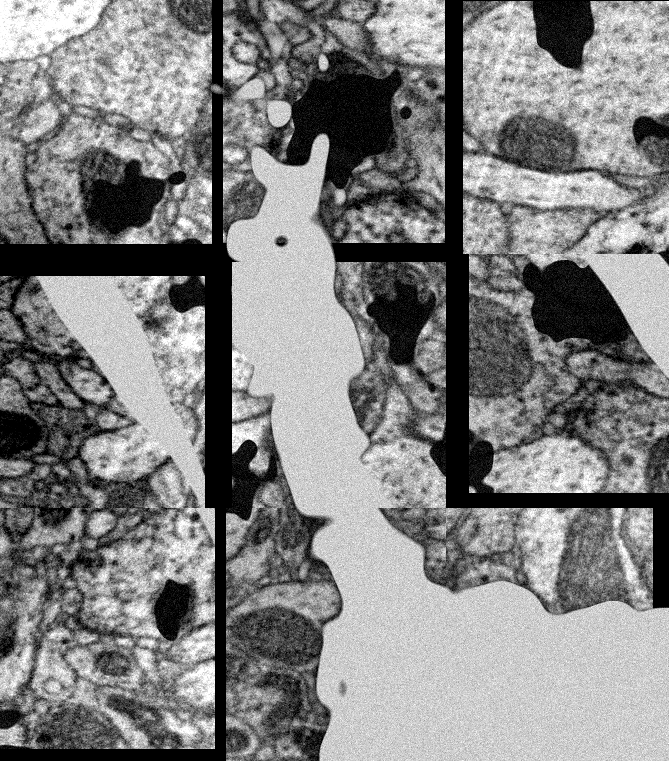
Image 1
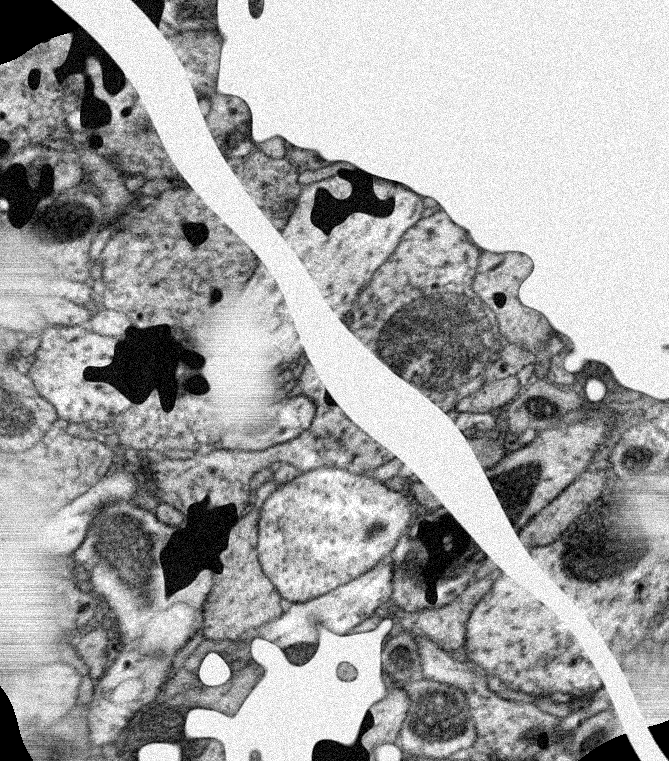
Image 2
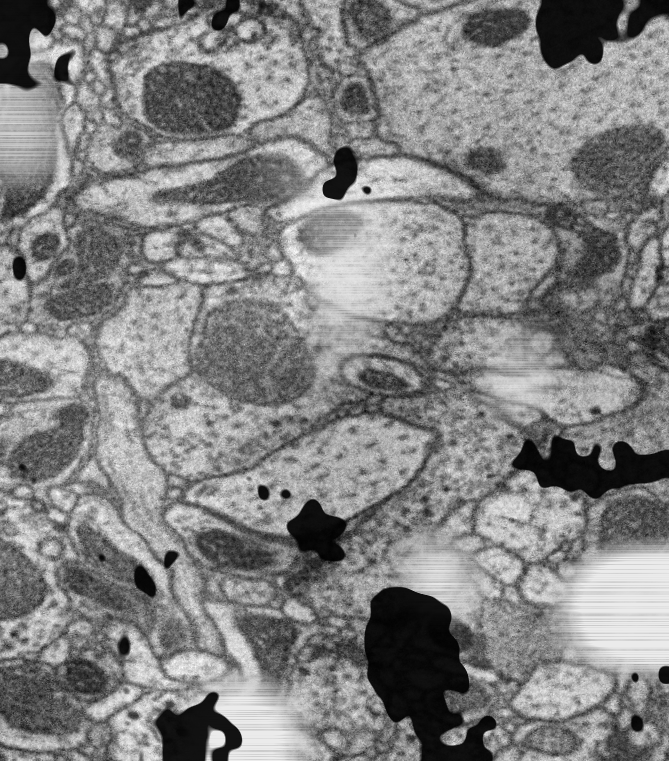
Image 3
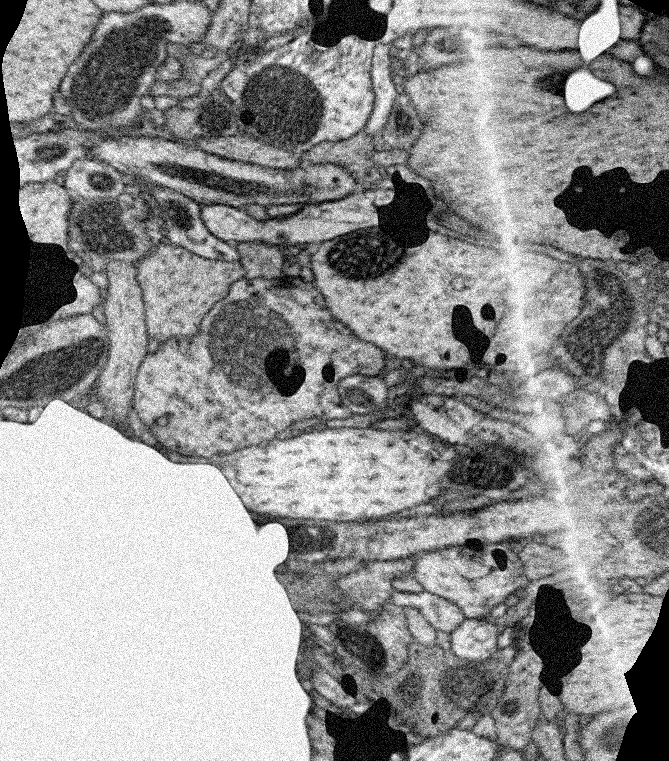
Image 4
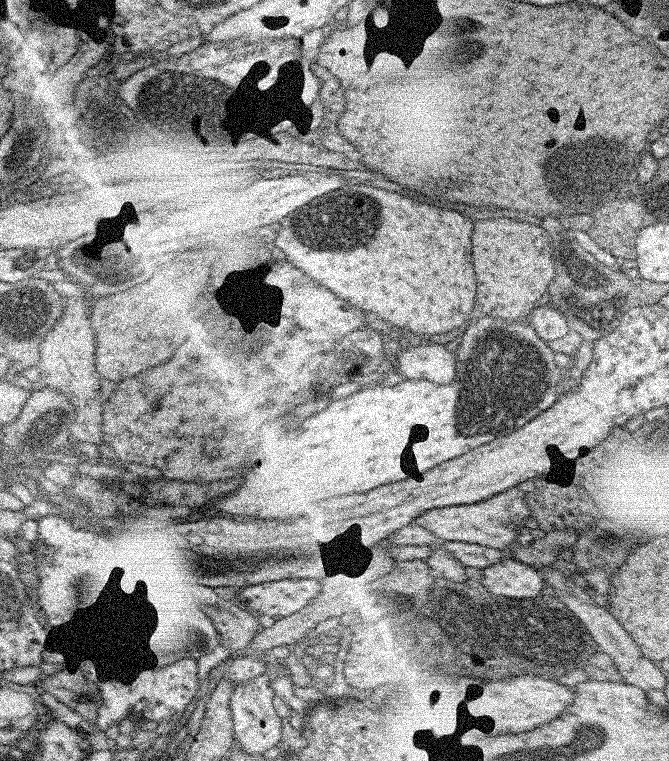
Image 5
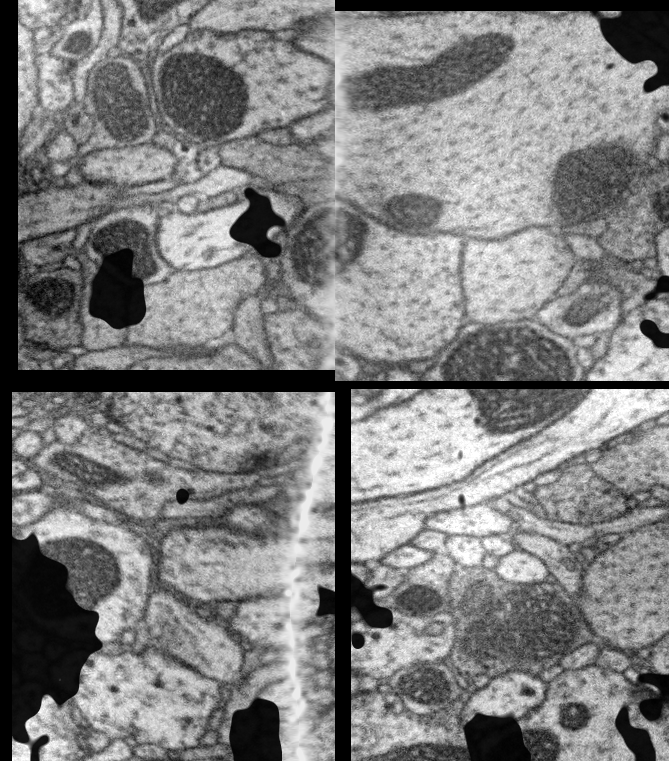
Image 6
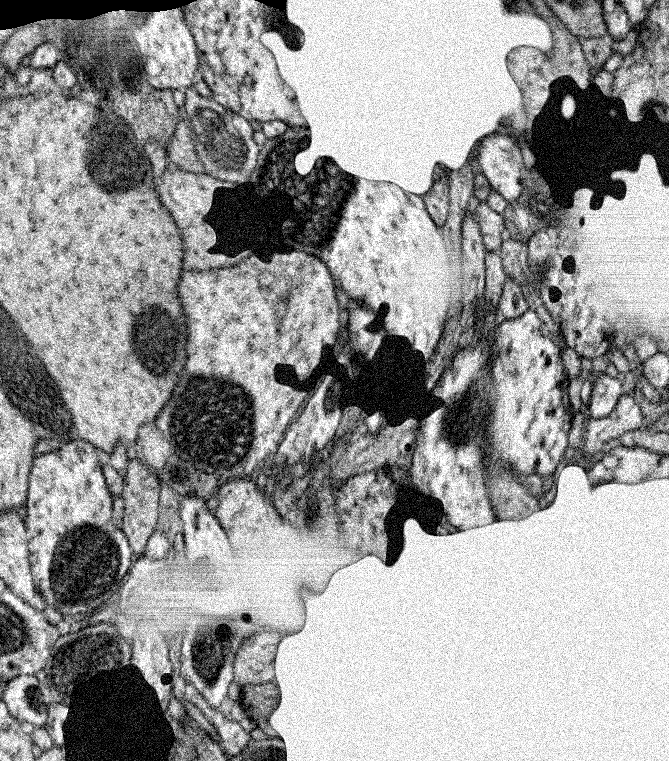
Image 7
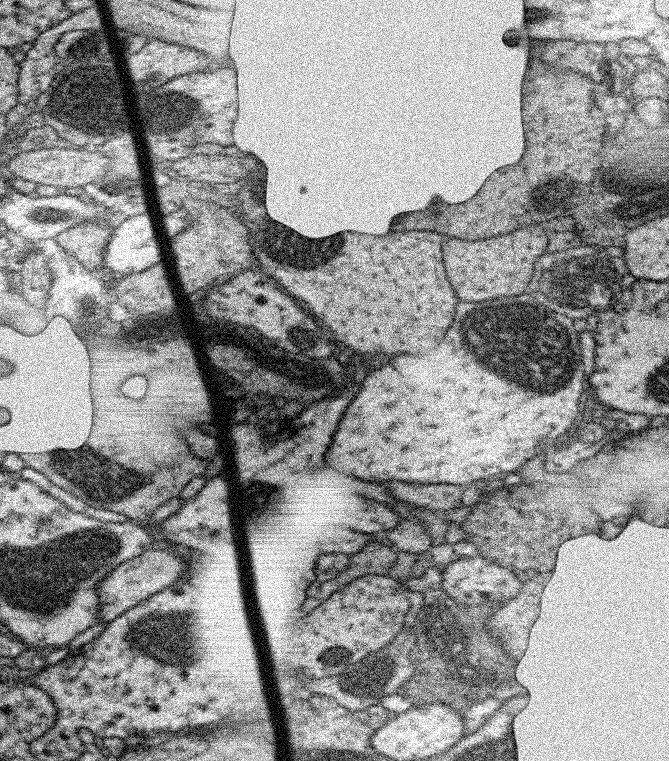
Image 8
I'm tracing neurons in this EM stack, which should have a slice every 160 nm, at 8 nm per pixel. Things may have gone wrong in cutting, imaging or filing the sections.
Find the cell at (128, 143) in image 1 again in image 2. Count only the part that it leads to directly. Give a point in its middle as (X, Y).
(202, 88)

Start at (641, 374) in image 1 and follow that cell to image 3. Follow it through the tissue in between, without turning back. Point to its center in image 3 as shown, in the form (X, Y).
(380, 376)

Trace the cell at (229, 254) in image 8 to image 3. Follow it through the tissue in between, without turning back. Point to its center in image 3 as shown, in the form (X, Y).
(147, 342)

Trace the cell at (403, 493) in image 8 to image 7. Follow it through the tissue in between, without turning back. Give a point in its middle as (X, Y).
(436, 205)

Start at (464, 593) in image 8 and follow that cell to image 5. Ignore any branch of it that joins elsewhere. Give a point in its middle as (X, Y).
(511, 578)

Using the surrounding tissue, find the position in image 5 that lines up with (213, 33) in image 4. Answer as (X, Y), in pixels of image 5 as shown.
(84, 56)

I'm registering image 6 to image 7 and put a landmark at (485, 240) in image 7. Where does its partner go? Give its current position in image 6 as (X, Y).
(441, 533)

